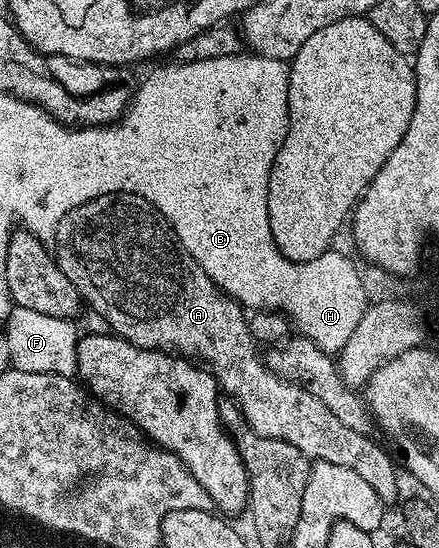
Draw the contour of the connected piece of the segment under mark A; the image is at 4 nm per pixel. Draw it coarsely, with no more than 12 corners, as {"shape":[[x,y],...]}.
{"shape":[[114,193],[60,219],[57,267],[112,334],[200,361],[254,434],[397,471],[265,364],[169,220]]}

